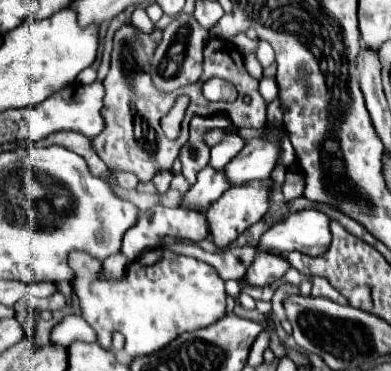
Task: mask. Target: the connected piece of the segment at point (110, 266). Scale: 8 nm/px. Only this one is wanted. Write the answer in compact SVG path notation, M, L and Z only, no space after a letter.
M115 253L115 255L111 255L111 257L107 257L105 261L103 261L103 265L105 265L105 273L109 273L111 277L121 277L121 273L125 271L125 265L127 265L129 261L127 261L127 257L123 255L123 253Z

